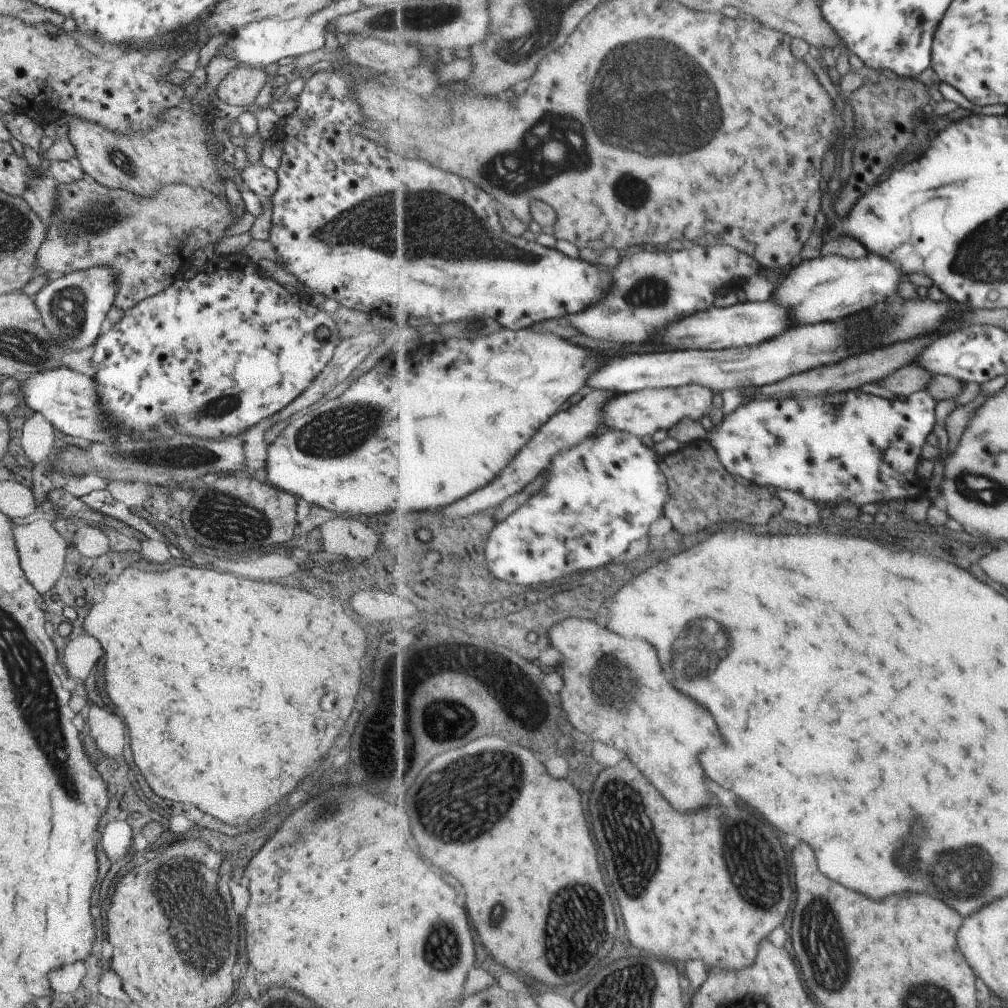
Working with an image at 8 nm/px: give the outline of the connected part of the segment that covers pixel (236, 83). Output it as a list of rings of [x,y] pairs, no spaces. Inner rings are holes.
[[[236,66],[217,84],[215,101],[226,107],[239,106],[245,110],[246,106],[253,104],[265,79],[262,69]]]

